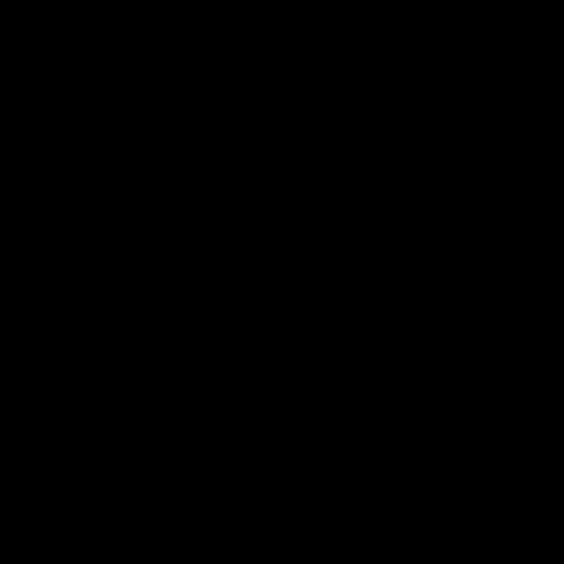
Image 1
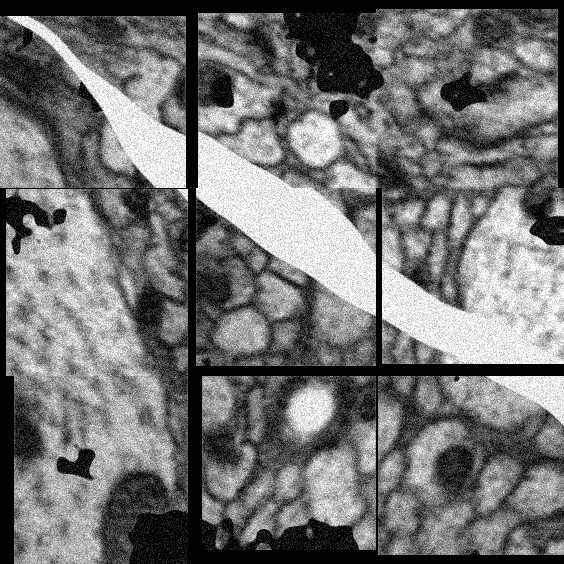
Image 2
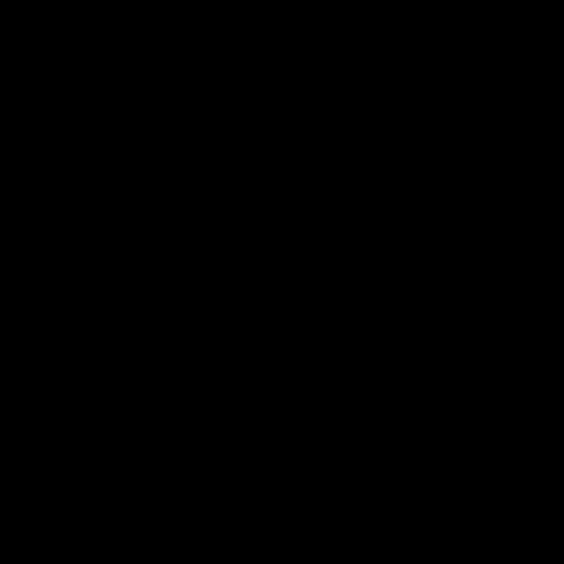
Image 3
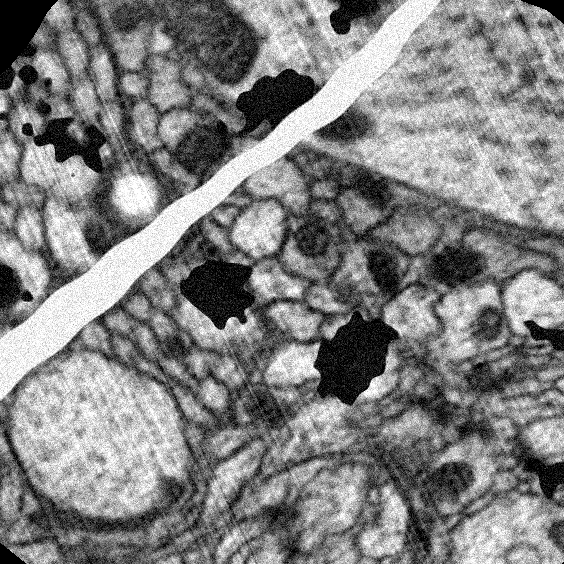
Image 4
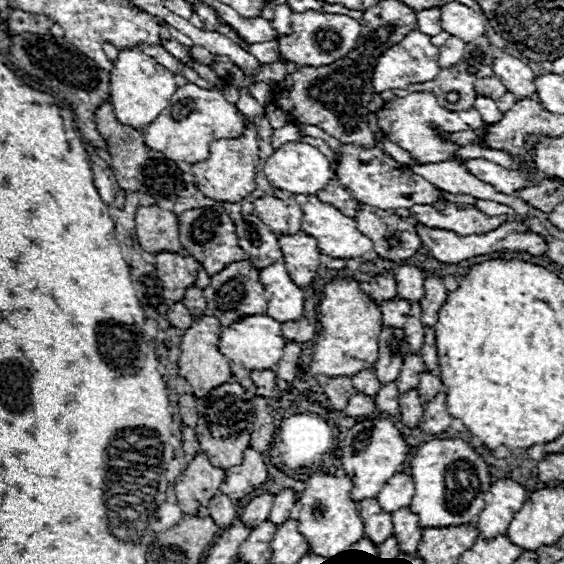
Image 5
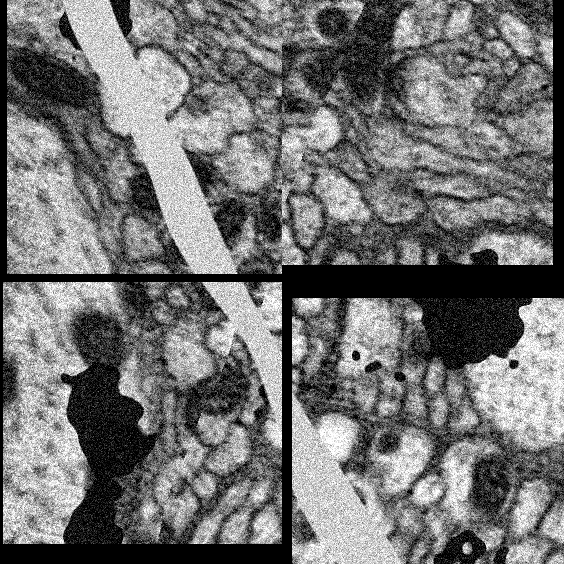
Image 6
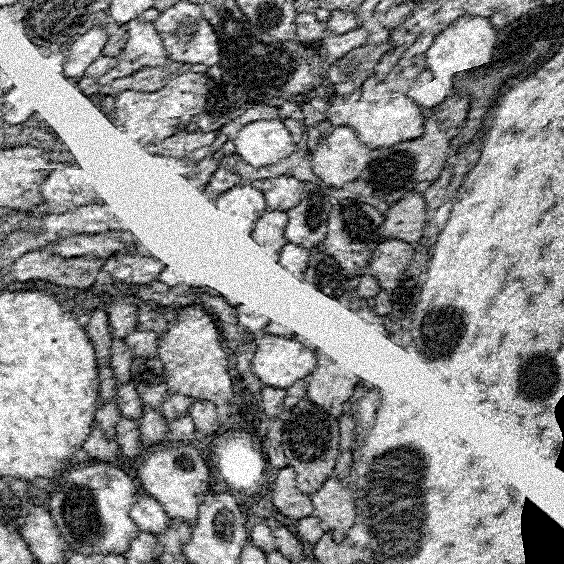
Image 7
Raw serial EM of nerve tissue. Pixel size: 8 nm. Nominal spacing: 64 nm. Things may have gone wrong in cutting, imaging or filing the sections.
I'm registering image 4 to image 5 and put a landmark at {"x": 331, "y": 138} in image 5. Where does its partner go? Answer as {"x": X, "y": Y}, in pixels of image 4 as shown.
{"x": 374, "y": 420}

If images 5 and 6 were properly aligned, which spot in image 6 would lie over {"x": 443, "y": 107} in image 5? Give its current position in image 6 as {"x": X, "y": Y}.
{"x": 452, "y": 68}

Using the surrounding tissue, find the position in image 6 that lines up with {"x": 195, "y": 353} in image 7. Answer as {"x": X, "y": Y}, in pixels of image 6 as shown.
{"x": 367, "y": 337}

